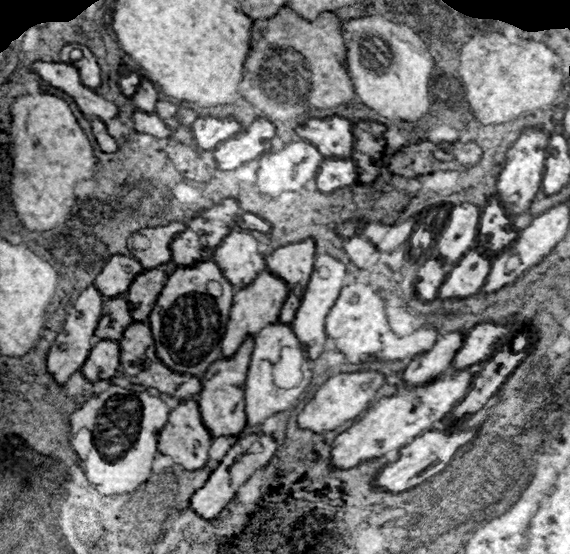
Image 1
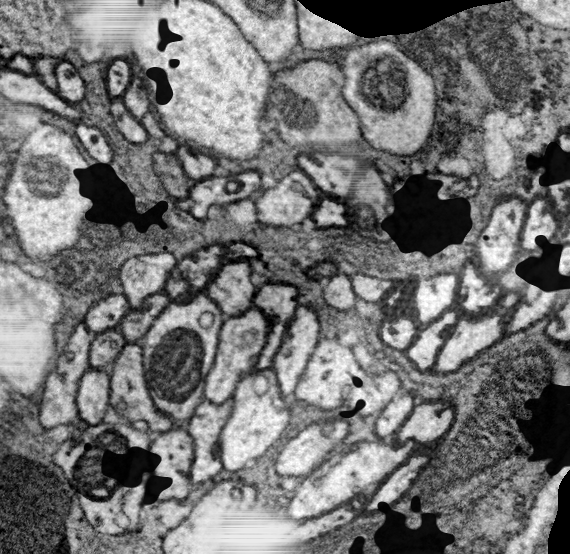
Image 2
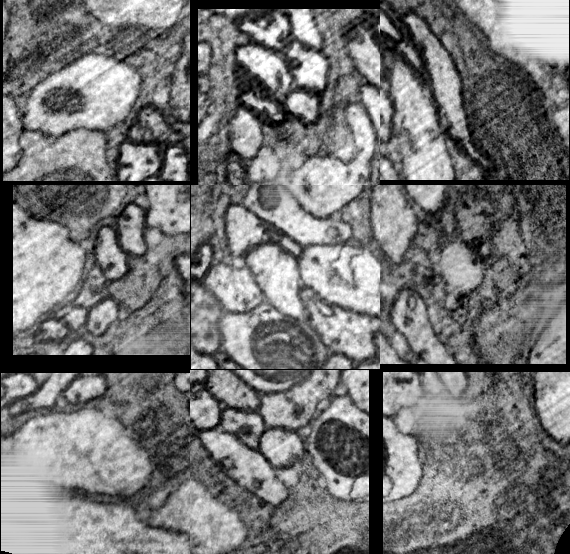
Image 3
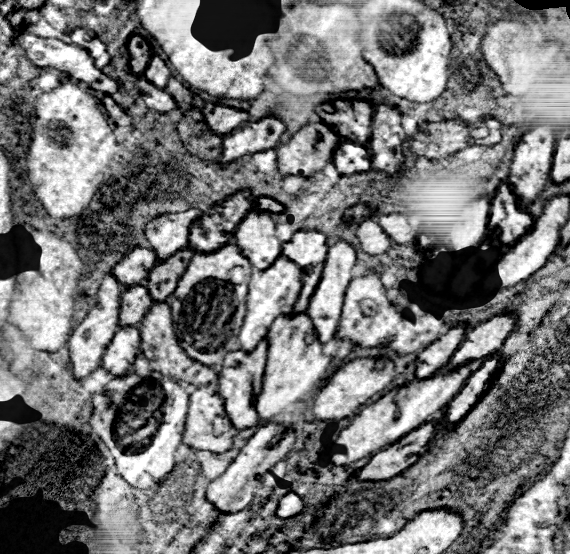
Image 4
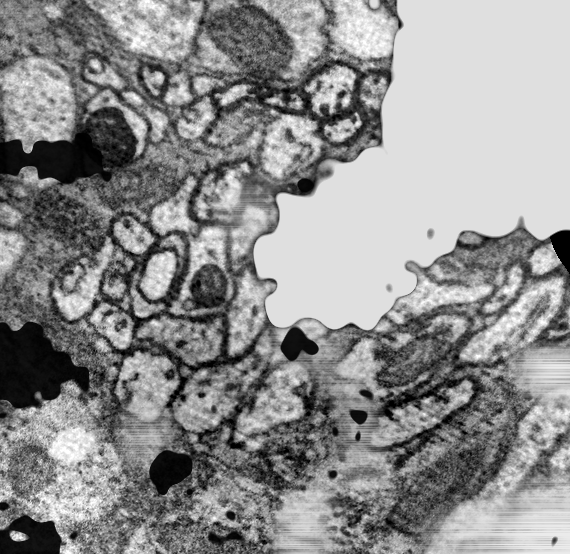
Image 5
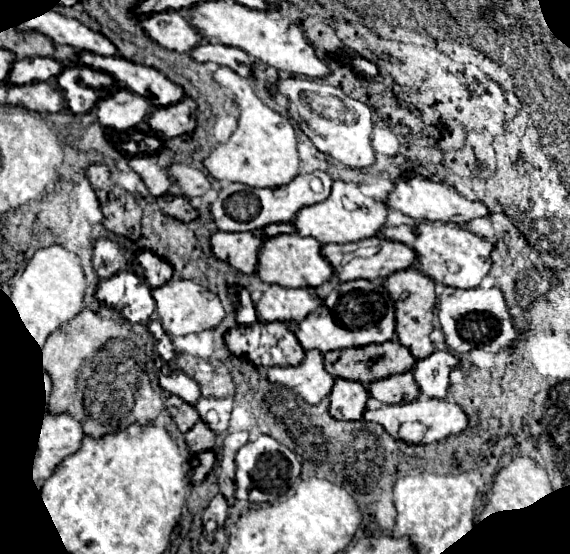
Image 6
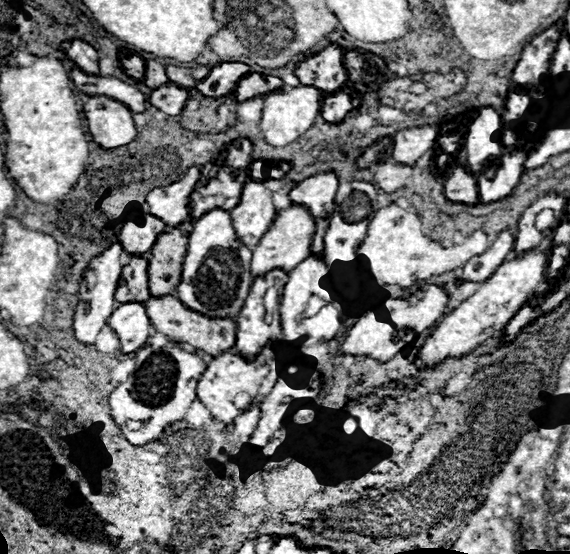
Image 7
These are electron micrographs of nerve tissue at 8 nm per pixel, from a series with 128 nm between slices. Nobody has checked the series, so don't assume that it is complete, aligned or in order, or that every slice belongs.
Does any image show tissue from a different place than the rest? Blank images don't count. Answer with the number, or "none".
none

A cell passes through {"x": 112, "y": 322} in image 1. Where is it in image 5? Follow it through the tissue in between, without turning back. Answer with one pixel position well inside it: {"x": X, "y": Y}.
{"x": 117, "y": 280}

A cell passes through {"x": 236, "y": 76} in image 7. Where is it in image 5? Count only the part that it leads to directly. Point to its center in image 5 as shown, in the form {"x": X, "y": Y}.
{"x": 234, "y": 94}

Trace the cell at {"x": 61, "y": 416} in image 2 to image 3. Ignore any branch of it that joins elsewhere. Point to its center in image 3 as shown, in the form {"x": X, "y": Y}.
{"x": 253, "y": 471}

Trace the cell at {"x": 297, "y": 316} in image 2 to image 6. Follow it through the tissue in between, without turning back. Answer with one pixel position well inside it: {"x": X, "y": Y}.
{"x": 239, "y": 207}

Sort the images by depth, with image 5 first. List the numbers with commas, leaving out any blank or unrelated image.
5, 6, 7, 3, 1, 4, 2

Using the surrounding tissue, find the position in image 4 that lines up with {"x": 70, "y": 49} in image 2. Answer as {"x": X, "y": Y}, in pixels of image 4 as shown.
{"x": 89, "y": 13}

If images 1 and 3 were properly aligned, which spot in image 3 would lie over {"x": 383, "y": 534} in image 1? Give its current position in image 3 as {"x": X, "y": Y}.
{"x": 537, "y": 224}

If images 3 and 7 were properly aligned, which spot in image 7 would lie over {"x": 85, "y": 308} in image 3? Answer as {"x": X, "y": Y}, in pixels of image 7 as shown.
{"x": 162, "y": 81}

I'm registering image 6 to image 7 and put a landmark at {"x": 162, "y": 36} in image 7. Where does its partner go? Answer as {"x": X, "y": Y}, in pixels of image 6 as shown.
{"x": 164, "y": 450}

